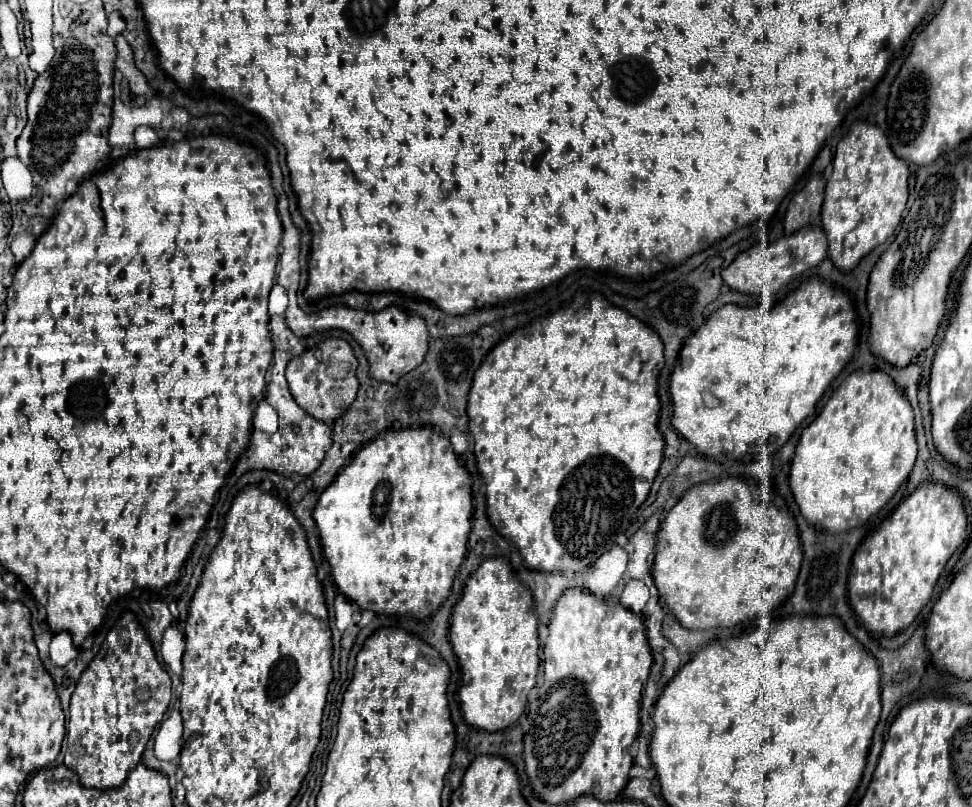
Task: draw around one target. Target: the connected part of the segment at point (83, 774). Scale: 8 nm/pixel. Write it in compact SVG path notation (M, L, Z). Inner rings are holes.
M124 613L82 673L70 699L64 765L78 775L84 787L112 789L124 785L128 771L140 763L150 735L168 711L170 685L170 675L158 663L146 631L132 613Z

